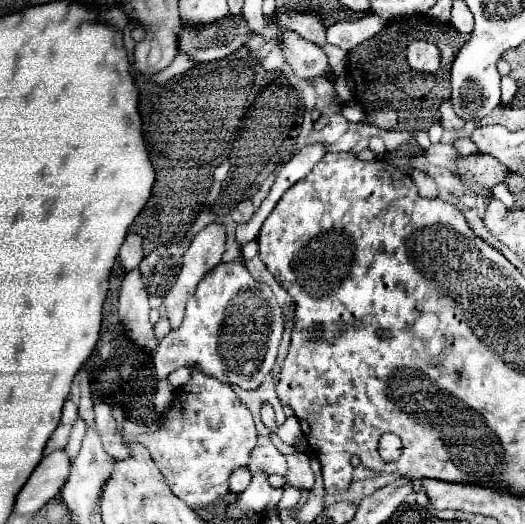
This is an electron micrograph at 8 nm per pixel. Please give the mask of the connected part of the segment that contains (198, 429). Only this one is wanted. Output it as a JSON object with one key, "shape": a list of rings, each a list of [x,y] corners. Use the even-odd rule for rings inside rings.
{"shape":[[[192,368],[192,380],[176,390],[174,404],[170,406],[166,416],[162,416],[158,422],[146,426],[126,420],[124,436],[122,436],[116,430],[116,422],[110,414],[110,406],[100,400],[94,400],[96,430],[102,438],[106,454],[110,454],[116,460],[128,456],[128,446],[124,444],[124,440],[134,440],[144,444],[150,450],[150,456],[158,466],[158,470],[164,474],[164,480],[168,482],[170,490],[192,508],[206,506],[228,492],[228,478],[234,468],[248,466],[250,452],[256,446],[256,431],[257,442],[258,436],[269,436],[269,431],[260,418],[261,406],[264,403],[262,398],[268,398],[266,396],[268,390],[264,390],[262,386],[264,382],[255,390],[247,391],[238,386],[230,388],[230,384],[224,384]],[[250,397],[251,409],[247,407]],[[256,400],[260,400],[258,410],[254,404]],[[256,412],[258,412],[258,420],[254,416]]]}

